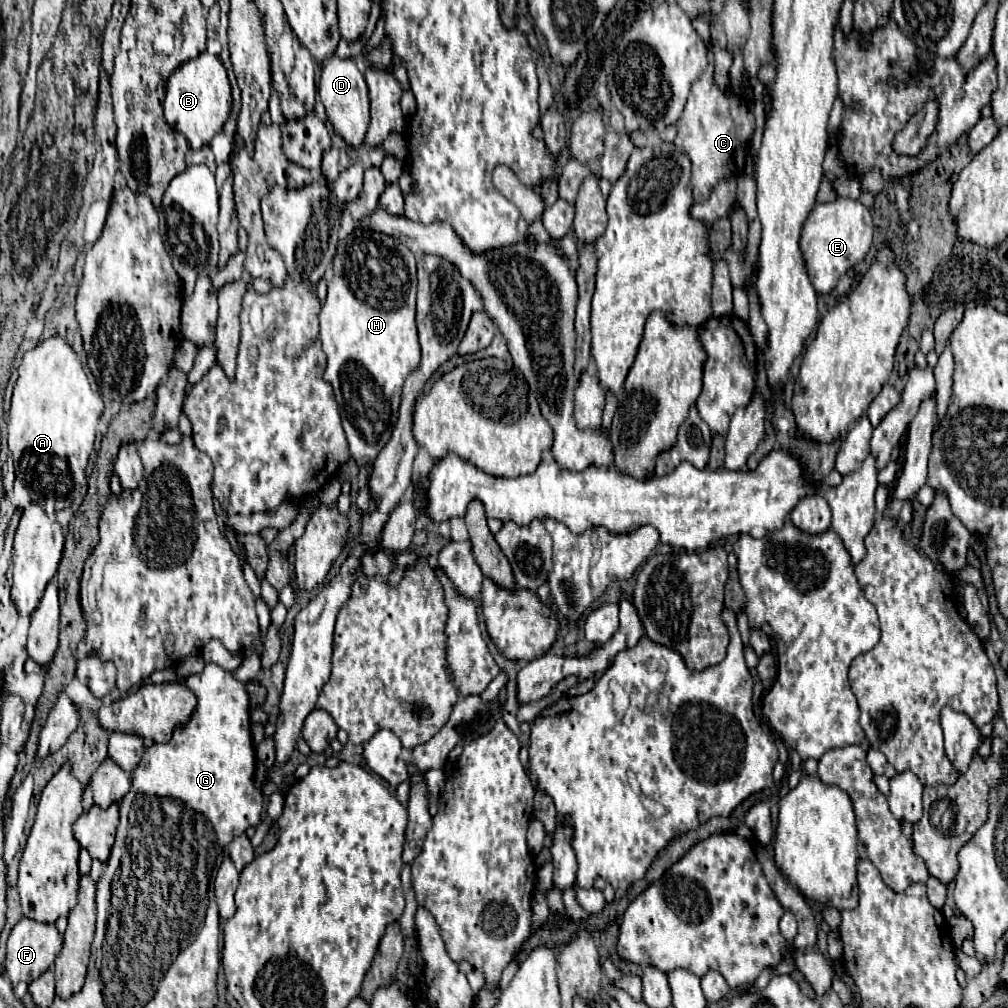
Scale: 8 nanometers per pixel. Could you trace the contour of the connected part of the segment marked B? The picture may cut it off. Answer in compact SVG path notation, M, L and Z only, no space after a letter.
M204 51L200 53L200 57L186 61L170 75L164 99L164 117L168 125L182 133L188 139L190 147L196 151L202 145L210 143L212 137L222 129L230 113L230 103L230 81L222 61Z

